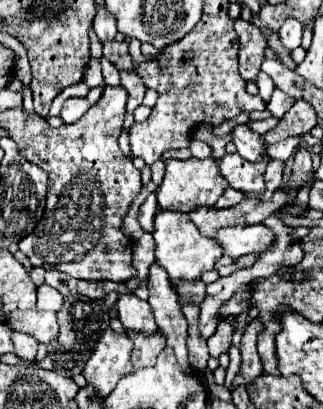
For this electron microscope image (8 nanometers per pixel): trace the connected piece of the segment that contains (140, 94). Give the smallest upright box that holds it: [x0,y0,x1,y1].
[120,72,146,114]

